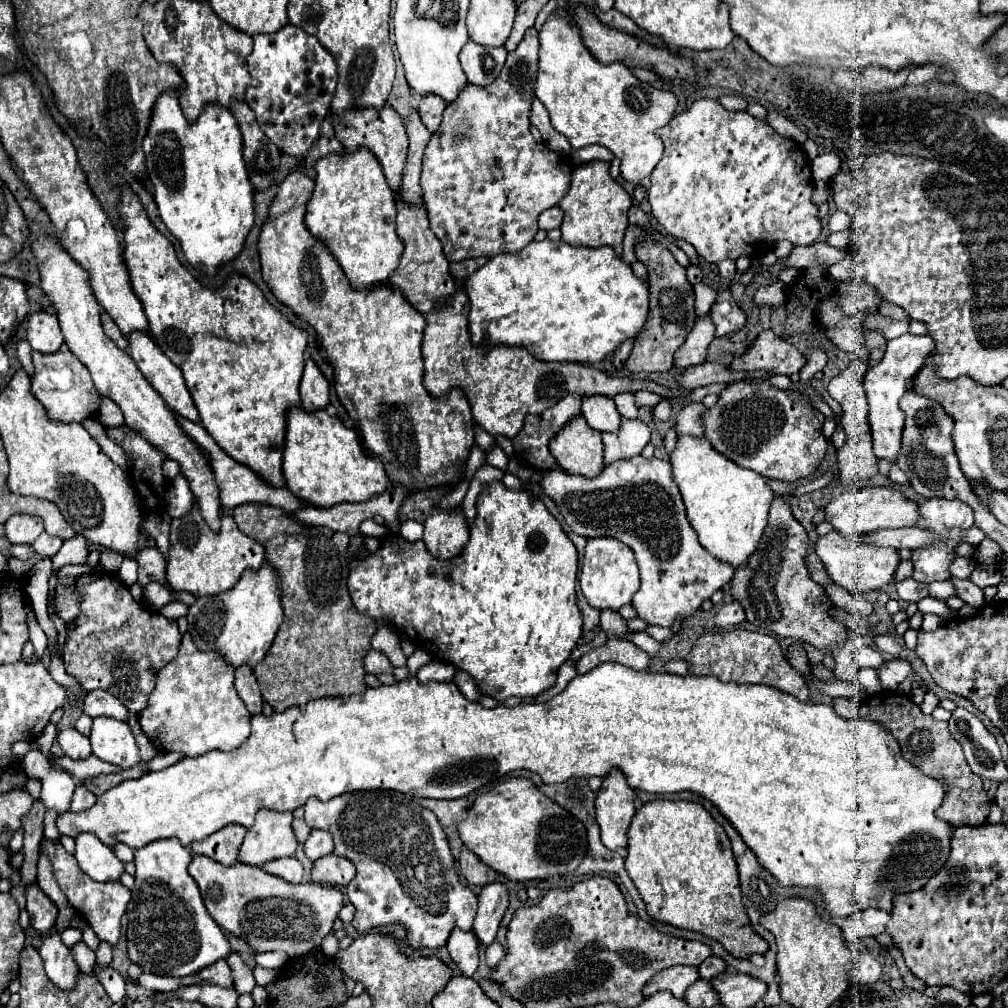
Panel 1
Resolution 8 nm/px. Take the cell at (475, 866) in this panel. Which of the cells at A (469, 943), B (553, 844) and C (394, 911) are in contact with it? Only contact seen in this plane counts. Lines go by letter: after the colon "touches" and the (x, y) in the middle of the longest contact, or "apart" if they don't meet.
A: apart
B: touches (478, 857)
C: touches (460, 875)

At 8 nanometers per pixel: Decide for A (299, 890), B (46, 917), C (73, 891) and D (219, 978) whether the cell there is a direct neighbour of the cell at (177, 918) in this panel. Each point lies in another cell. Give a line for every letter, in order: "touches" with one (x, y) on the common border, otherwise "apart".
A: touches (201, 895)
B: apart
C: touches (128, 902)
D: touches (210, 965)

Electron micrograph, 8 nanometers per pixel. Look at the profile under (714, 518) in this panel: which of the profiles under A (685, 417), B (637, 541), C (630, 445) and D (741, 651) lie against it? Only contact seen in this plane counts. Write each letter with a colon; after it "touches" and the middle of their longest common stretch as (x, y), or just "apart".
A: touches (691, 435)
B: touches (692, 525)
C: apart
D: apart

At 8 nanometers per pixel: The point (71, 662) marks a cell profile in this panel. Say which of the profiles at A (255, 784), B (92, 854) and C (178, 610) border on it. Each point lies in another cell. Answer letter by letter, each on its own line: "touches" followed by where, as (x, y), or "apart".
A: apart
B: apart
C: touches (166, 617)

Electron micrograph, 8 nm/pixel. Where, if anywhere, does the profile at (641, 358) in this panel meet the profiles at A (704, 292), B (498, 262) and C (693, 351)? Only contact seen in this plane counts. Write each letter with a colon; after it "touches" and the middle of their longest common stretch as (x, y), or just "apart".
A: touches (693, 302)
B: touches (648, 311)
C: touches (682, 343)

